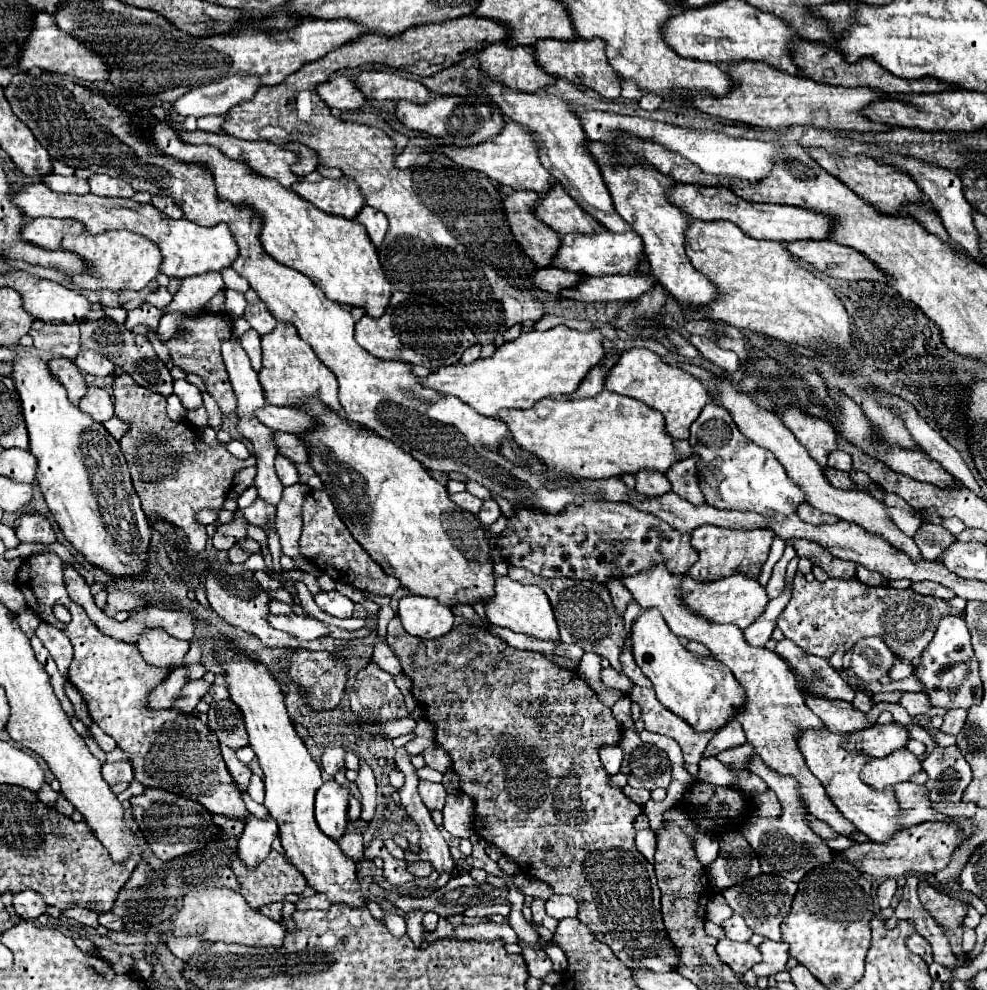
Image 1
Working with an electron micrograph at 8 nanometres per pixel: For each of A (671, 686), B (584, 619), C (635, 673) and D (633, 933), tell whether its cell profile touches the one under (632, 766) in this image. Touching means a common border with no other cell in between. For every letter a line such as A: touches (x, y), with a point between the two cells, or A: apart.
A: apart
B: apart
C: apart
D: touches (620, 737)

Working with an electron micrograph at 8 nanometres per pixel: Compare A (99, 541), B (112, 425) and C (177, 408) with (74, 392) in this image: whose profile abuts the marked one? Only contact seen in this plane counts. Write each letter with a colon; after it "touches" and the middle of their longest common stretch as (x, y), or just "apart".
A: touches (62, 384)
B: apart
C: apart

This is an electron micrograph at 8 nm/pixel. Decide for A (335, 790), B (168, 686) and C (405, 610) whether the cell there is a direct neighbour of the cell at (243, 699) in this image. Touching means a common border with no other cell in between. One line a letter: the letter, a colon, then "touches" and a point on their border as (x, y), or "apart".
A: touches (316, 819)
B: apart
C: apart

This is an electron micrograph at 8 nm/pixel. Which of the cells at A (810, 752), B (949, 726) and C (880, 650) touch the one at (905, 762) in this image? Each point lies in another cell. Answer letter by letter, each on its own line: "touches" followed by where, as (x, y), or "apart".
A: touches (866, 782)
B: apart
C: apart

